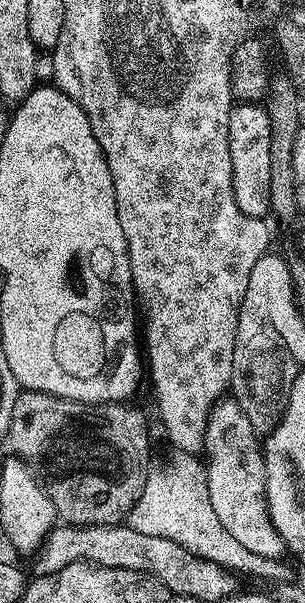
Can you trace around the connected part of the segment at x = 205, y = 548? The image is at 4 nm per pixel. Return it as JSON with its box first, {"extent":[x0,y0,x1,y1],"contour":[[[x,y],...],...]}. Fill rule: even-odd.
{"extent":[126,451,288,581],"contour":[[[179,451],[165,465],[151,470],[148,482],[134,507],[128,512],[126,523],[134,531],[142,531],[142,535],[158,535],[162,539],[174,539],[186,551],[198,555],[202,559],[210,559],[223,569],[233,574],[245,573],[248,577],[273,577],[280,581],[287,575],[288,569],[277,559],[266,559],[262,555],[254,555],[254,551],[246,551],[242,543],[238,543],[222,527],[222,522],[210,503],[208,490],[208,471],[200,465],[195,456]]]}

